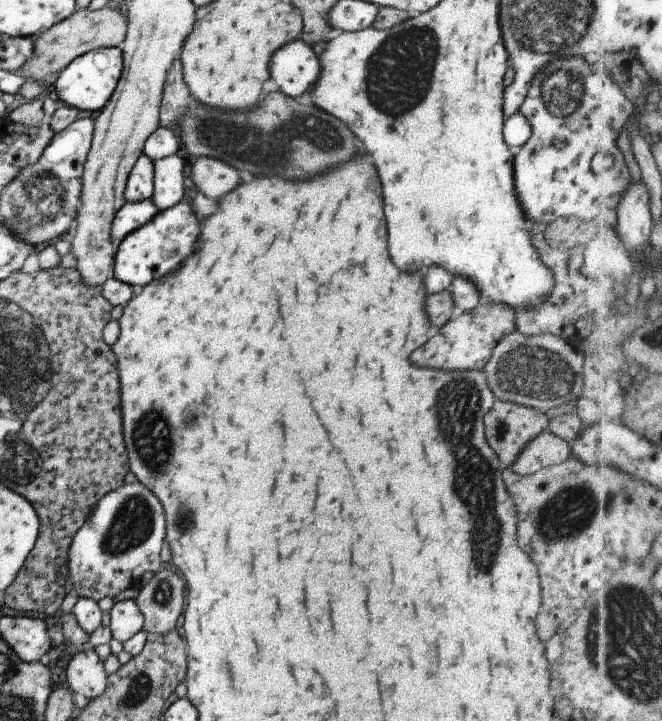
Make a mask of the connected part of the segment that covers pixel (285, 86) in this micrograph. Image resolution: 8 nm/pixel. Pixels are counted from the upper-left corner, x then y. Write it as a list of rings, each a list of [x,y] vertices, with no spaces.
[[[298,38],[275,50],[269,71],[286,96],[304,101],[320,74],[319,58],[309,43]]]

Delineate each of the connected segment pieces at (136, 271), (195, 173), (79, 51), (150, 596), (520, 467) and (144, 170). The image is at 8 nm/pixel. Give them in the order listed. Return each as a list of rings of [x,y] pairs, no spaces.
[[[180,201],[173,207],[158,211],[144,226],[122,239],[115,254],[114,277],[135,289],[142,288],[150,280],[161,279],[174,272],[174,268],[194,252],[196,238],[198,218],[189,204]]]
[[[197,157],[188,160],[187,175],[194,182],[197,192],[208,198],[220,198],[238,186],[238,172],[212,157]]]
[[[108,6],[98,10],[78,8],[74,14],[57,22],[33,41],[32,54],[26,59],[18,72],[30,81],[40,82],[47,77],[64,70],[75,58],[102,47],[118,47],[127,33],[127,16],[122,9]]]
[[[168,568],[150,576],[152,577],[151,581],[140,588],[135,601],[143,614],[143,630],[147,634],[165,635],[178,624],[178,616],[184,610],[184,580],[180,576],[176,576],[174,572],[170,572]]]
[[[546,430],[535,436],[520,451],[510,468],[520,476],[526,476],[564,462],[570,456],[570,442]]]
[[[142,154],[128,175],[125,200],[135,203],[150,199],[154,192],[154,179],[154,161],[148,155]]]

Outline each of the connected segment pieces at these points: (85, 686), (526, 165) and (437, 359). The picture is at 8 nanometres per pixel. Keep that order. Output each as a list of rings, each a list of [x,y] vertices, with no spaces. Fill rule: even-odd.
[[[90,646],[74,652],[66,672],[68,684],[81,704],[100,696],[105,691],[109,675],[105,669],[105,661]]]
[[[578,54],[560,58],[550,62],[536,74],[519,108],[519,112],[530,123],[531,135],[526,144],[515,150],[513,156],[514,190],[529,225],[534,222],[550,224],[562,217],[578,217],[585,221],[614,219],[624,193],[636,177],[636,170],[627,149],[620,150],[620,144],[618,144],[622,130],[629,128],[626,124],[632,118],[636,106],[637,103],[614,80],[610,71],[597,71],[593,58],[585,58]],[[558,69],[578,71],[583,78],[581,103],[568,117],[557,117],[550,114],[541,93],[542,80],[550,72]],[[554,140],[562,140],[565,145],[557,148],[554,146]]]
[[[449,289],[438,294],[430,294],[426,298],[426,314],[430,316],[438,334],[432,336],[422,348],[414,350],[410,360],[416,366],[432,366],[432,368],[446,368],[446,370],[482,370],[490,360],[496,345],[516,330],[514,310],[506,303],[491,303],[484,299],[471,311],[455,315],[455,302]],[[438,326],[438,328],[436,328]]]

